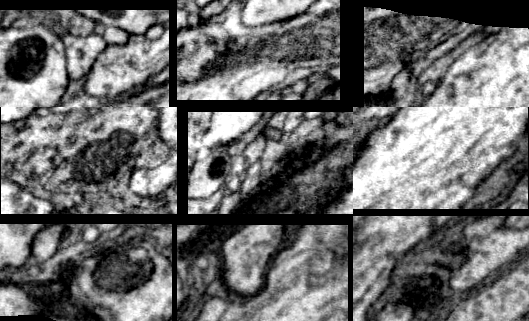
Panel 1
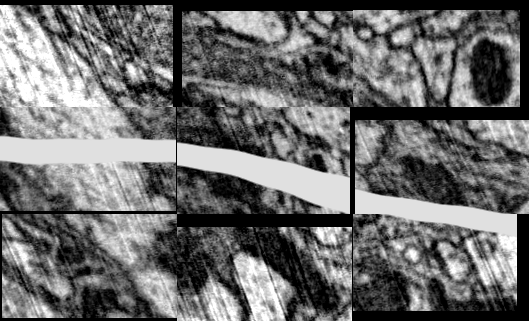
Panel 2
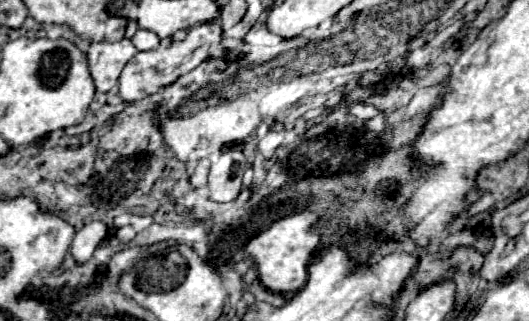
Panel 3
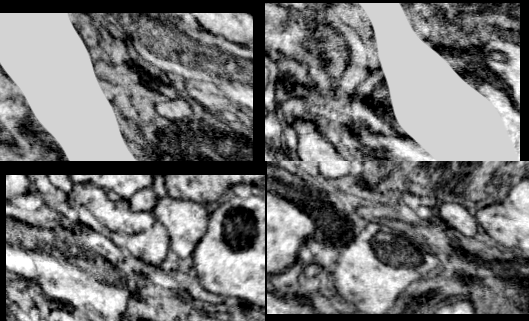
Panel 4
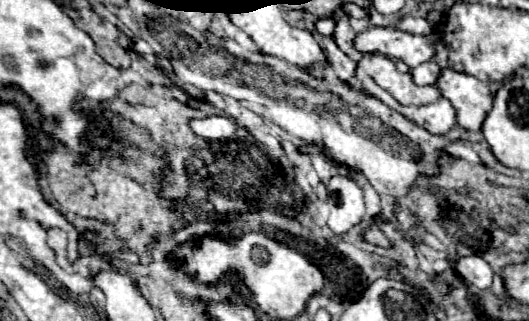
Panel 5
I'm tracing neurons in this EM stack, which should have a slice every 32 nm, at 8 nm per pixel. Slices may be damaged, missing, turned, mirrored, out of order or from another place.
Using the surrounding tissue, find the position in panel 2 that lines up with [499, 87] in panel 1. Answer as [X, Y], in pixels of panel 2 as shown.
[40, 80]

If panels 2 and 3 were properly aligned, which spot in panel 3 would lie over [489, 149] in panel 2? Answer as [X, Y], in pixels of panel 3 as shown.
[66, 133]

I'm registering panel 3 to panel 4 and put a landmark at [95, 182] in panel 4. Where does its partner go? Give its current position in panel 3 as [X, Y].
[196, 21]

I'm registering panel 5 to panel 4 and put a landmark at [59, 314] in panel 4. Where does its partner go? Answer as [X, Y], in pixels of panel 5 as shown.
[339, 182]

